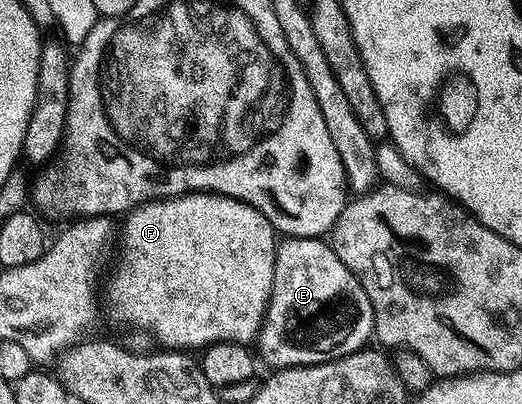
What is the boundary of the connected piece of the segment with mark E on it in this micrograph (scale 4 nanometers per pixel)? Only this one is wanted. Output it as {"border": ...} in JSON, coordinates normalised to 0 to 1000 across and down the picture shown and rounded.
{"border":[[[554,587],[533,599],[519,735],[508,767],[508,790],[500,800],[500,817],[494,819],[489,842],[489,869],[498,896],[502,889],[515,913],[584,908],[632,896],[636,889],[653,889],[659,879],[693,866],[705,851],[699,847],[715,837],[711,745],[692,698],[672,676],[672,666],[665,666],[665,656],[649,646],[636,609],[615,587]]]}

